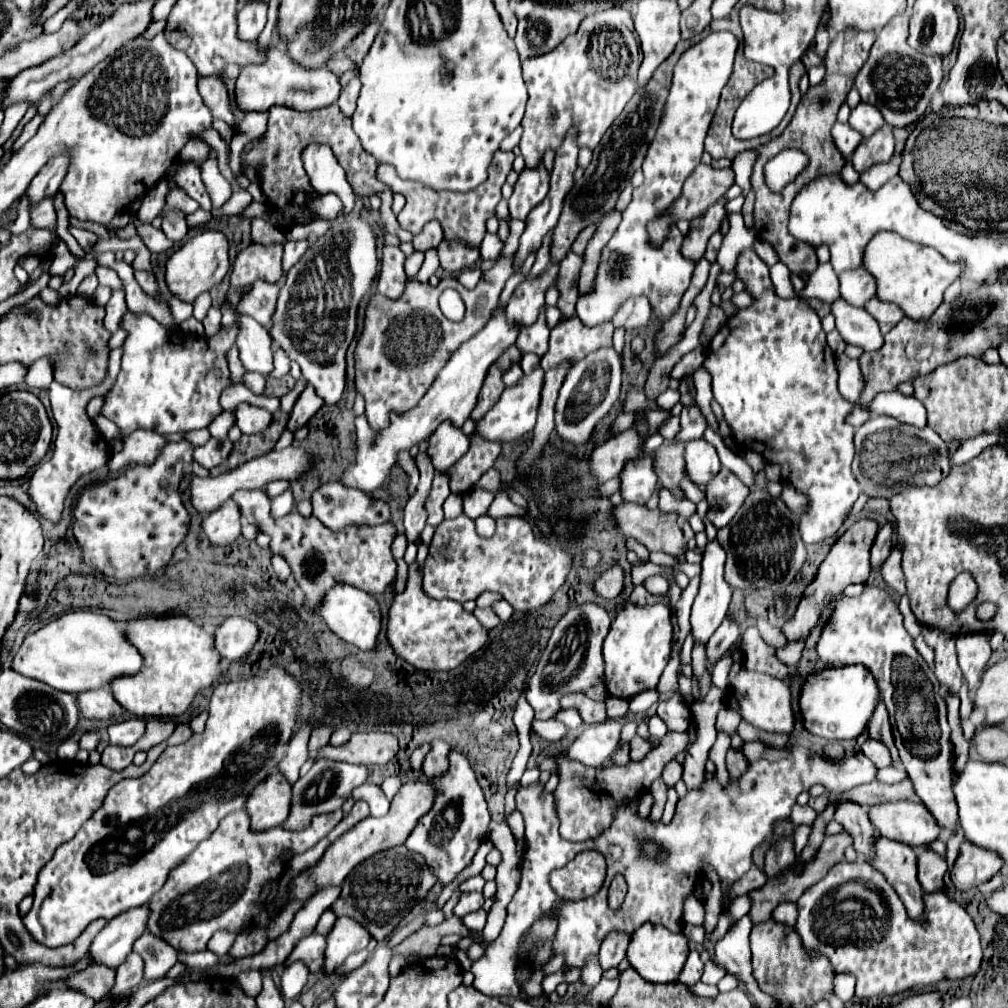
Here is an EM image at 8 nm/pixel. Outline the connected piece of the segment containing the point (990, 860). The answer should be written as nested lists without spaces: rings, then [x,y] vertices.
[[[972,842],[960,846],[960,854],[950,872],[950,878],[958,890],[968,890],[984,884],[1002,868],[1000,856],[996,852],[984,850]]]

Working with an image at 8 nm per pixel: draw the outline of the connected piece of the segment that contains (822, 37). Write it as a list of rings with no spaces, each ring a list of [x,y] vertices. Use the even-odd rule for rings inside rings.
[[[824,14],[822,22],[820,22],[820,30],[818,30],[818,34],[816,34],[814,42],[812,42],[812,50],[814,50],[816,54],[820,54],[820,56],[824,56],[824,52],[826,52],[826,46],[828,46],[828,42],[830,42],[830,34],[828,34],[828,30],[822,26],[826,18],[828,18],[828,14]]]

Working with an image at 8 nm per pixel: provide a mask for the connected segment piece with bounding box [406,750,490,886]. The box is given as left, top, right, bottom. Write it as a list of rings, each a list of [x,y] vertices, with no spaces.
[[[450,750],[448,754],[448,772],[428,778],[432,784],[436,796],[432,808],[418,820],[416,828],[406,840],[406,846],[410,850],[416,850],[426,856],[428,866],[432,866],[434,874],[438,876],[438,882],[442,886],[450,884],[458,872],[462,872],[474,858],[480,840],[478,836],[488,830],[490,814],[484,800],[484,792],[476,780],[476,774],[468,762],[468,758],[458,752]]]

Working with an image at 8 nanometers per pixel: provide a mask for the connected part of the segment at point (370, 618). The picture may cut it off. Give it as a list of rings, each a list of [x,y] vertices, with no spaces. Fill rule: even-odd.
[[[334,586],[324,602],[320,604],[318,616],[330,626],[330,630],[342,638],[344,642],[370,652],[376,650],[378,646],[378,634],[380,634],[380,626],[382,626],[382,614],[380,614],[380,606],[376,602],[374,596],[370,596],[368,592],[354,588],[354,586]]]

